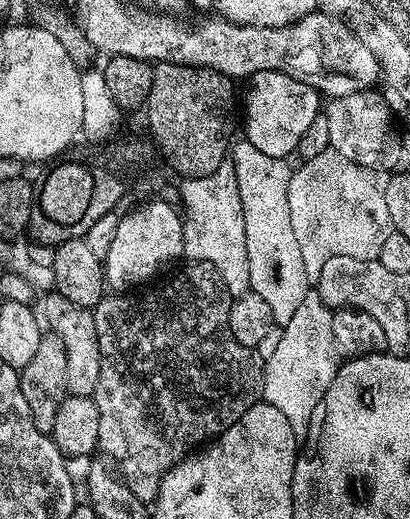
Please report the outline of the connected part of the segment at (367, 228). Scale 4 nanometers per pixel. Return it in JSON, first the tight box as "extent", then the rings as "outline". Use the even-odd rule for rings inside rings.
{"extent":[288,149,390,277],"outline":[[[331,149],[313,159],[305,159],[293,170],[290,177],[288,200],[290,201],[290,225],[294,225],[294,238],[302,249],[302,265],[310,277],[319,276],[322,265],[330,257],[377,258],[390,230],[386,197],[381,180],[376,180],[376,171],[371,167],[346,160]]]}

